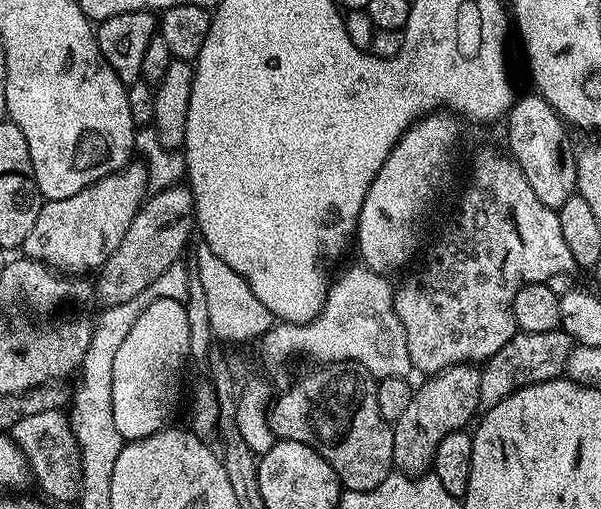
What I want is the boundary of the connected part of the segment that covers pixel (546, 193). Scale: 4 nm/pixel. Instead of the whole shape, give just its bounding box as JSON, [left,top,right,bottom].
[506,93,577,209]

